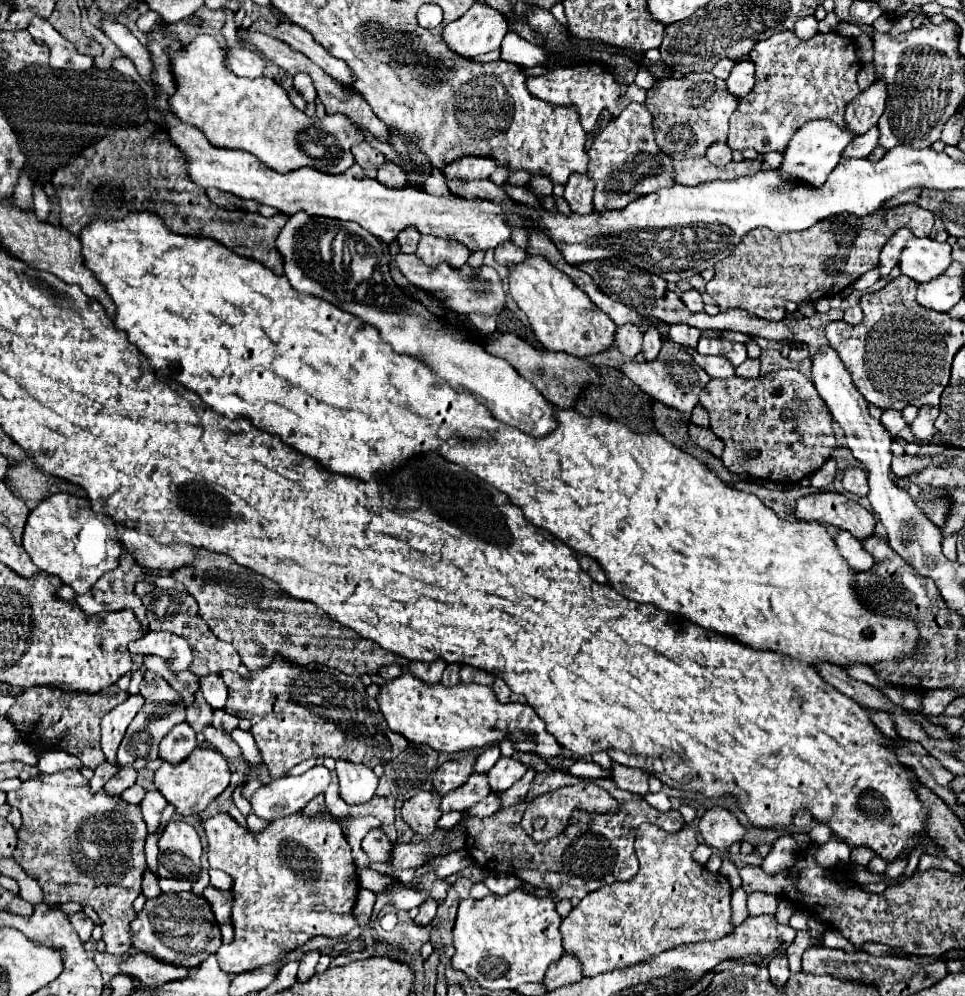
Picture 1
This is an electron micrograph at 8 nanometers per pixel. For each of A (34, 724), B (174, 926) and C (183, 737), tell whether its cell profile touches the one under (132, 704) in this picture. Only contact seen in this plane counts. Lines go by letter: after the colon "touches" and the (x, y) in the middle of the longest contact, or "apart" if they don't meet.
A: touches (100, 730)
B: apart
C: apart

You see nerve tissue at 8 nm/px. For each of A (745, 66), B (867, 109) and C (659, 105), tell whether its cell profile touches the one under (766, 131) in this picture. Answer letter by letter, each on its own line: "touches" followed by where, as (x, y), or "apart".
A: touches (754, 77)
B: touches (846, 106)
C: touches (729, 120)

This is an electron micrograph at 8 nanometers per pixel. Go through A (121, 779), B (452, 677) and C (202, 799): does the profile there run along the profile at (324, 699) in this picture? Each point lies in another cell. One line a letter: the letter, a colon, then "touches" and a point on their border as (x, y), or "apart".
A: apart
B: apart
C: apart

